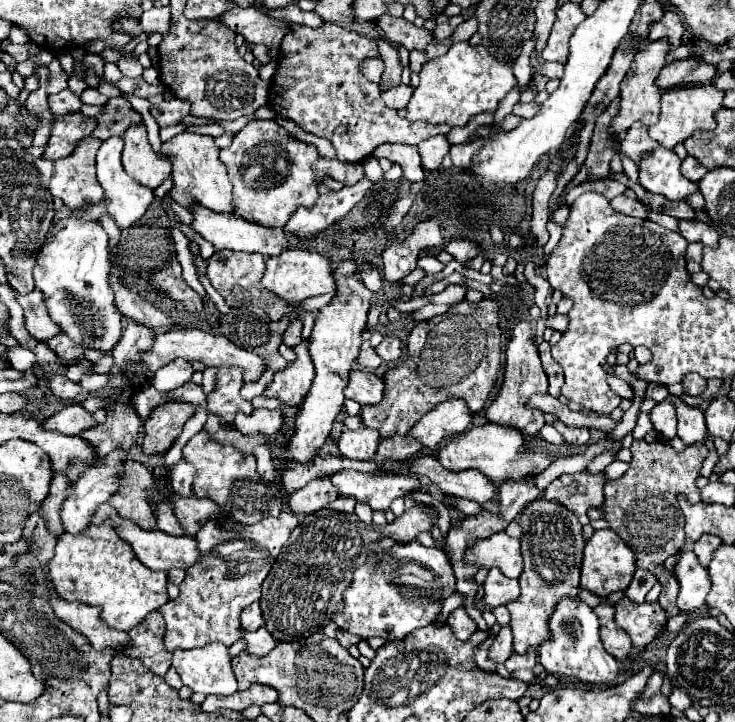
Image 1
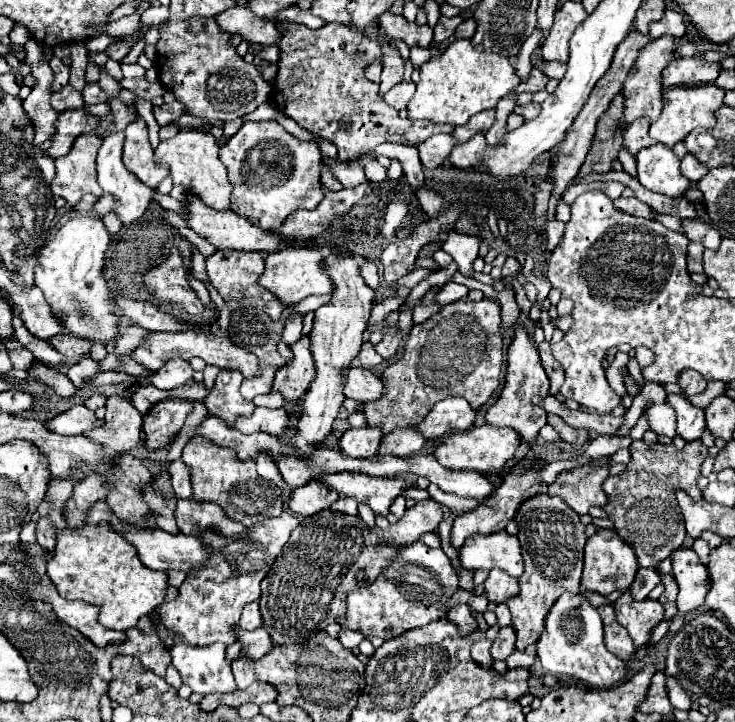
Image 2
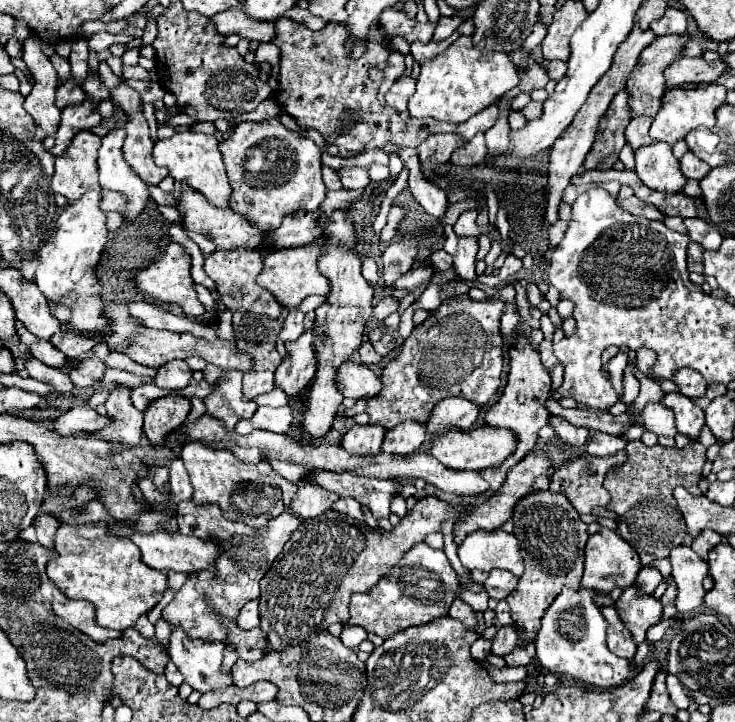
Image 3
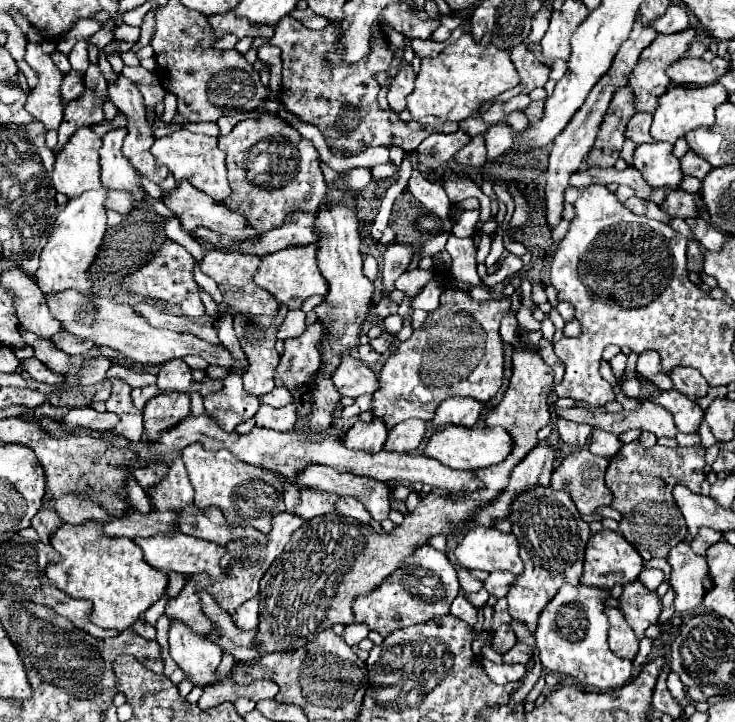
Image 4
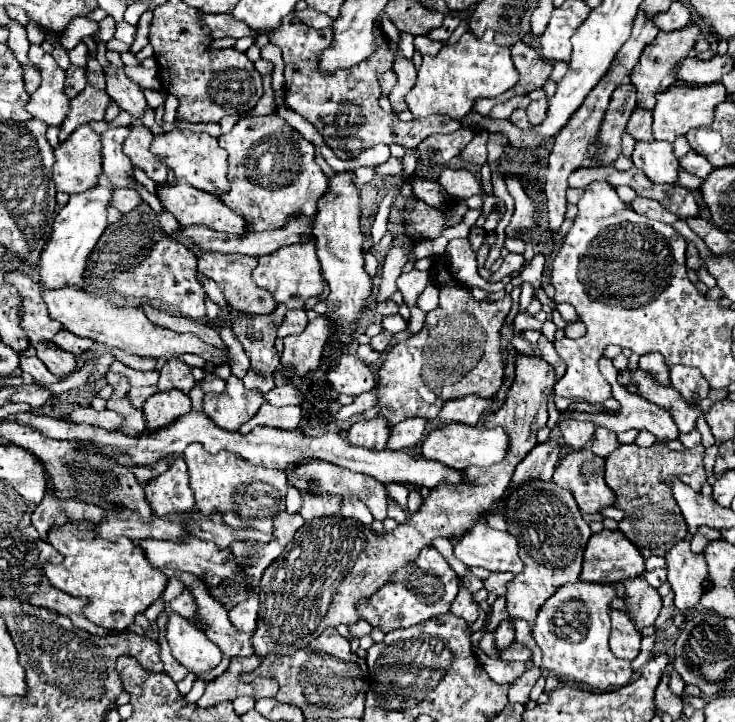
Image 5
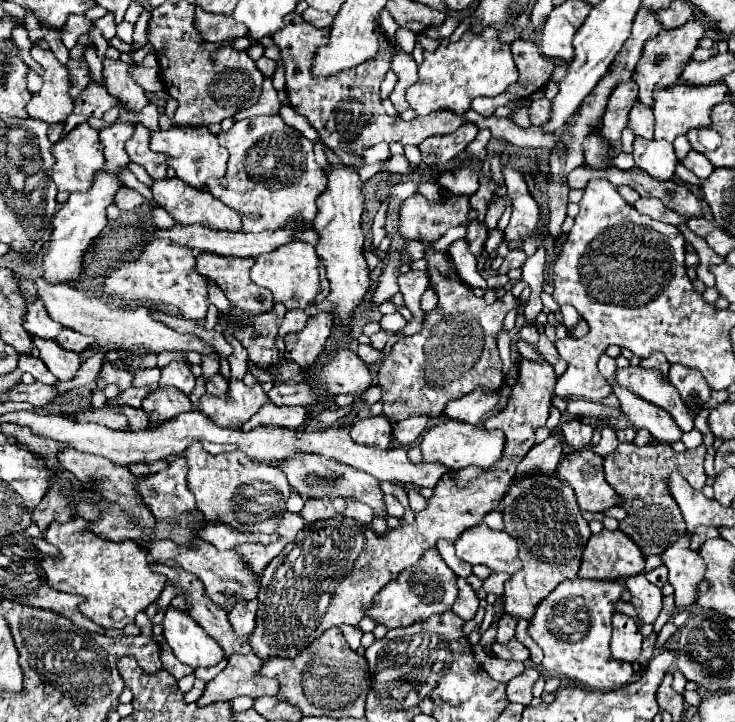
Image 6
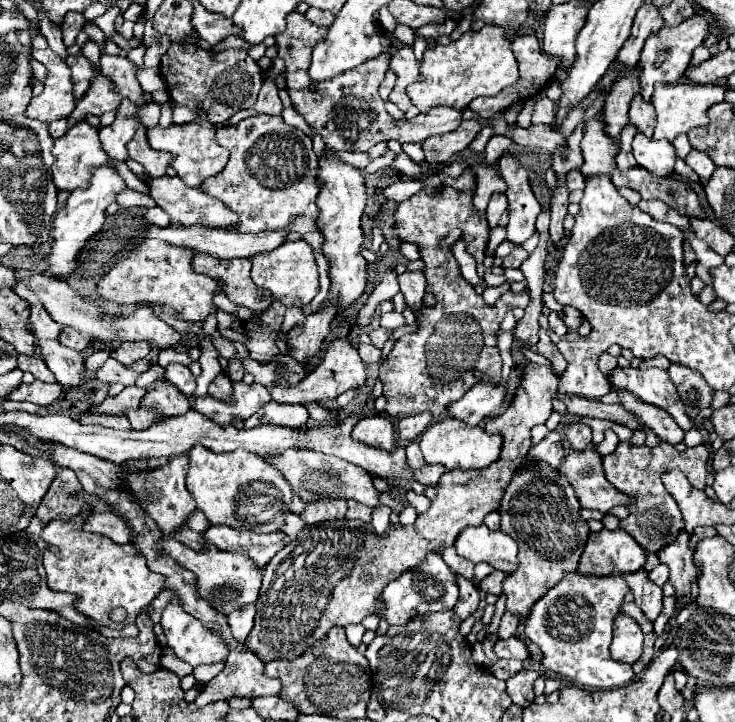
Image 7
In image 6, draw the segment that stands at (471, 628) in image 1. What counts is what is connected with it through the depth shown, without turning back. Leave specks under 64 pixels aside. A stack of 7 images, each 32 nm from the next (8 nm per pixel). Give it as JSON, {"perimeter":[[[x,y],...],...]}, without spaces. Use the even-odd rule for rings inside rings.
{"perimeter":[[[458,578],[458,588],[460,588],[460,594],[458,594],[458,600],[454,602],[452,612],[458,614],[462,620],[470,620],[476,614],[480,600],[472,590],[472,586],[466,582],[466,578]]]}

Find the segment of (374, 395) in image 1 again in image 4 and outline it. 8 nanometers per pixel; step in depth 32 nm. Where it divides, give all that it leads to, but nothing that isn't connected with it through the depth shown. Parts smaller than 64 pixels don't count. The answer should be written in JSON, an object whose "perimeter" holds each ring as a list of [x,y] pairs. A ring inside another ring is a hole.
{"perimeter":[[[344,356],[340,366],[332,374],[332,382],[342,396],[358,398],[360,394],[372,394],[378,390],[378,380],[372,370],[368,370],[358,358]]]}

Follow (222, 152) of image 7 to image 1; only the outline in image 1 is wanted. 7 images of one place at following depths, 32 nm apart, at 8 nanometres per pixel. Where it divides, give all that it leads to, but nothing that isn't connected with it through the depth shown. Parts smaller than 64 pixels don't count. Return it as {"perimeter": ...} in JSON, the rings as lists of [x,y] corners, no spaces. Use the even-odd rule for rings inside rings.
{"perimeter":[[[190,130],[180,132],[168,142],[162,142],[160,154],[162,160],[172,164],[174,188],[170,196],[184,208],[192,208],[196,202],[214,210],[214,212],[232,212],[232,184],[226,176],[226,166],[218,158],[218,146],[212,136],[202,136]]]}

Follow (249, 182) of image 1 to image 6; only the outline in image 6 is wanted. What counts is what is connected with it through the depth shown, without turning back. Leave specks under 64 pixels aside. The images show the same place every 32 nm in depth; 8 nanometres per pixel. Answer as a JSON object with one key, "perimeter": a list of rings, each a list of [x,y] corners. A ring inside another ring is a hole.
{"perimeter":[[[256,116],[238,120],[228,132],[218,134],[218,142],[230,152],[226,184],[210,184],[210,194],[222,200],[226,206],[236,210],[242,216],[242,232],[262,232],[262,230],[278,230],[290,222],[298,224],[298,232],[312,230],[314,216],[318,214],[316,198],[326,188],[326,178],[322,176],[322,168],[314,160],[312,146],[314,142],[304,138],[298,130],[284,124],[280,116]]]}

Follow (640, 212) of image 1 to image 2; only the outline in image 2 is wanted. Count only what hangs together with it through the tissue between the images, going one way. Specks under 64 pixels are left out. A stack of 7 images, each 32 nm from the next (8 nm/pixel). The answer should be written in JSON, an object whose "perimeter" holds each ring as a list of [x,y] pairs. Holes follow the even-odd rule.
{"perimeter":[[[634,196],[632,198],[616,198],[614,200],[614,206],[620,208],[622,212],[630,212],[632,216],[642,216],[642,218],[654,218],[656,216],[656,212],[648,204],[640,202]]]}

